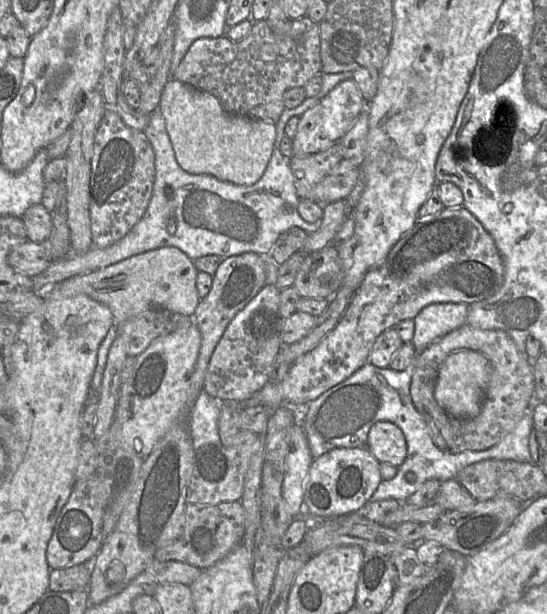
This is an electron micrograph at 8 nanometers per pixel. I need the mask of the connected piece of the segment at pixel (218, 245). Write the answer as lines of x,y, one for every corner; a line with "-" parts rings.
351,71
322,74
321,90
315,97
306,98
294,109
284,109
275,124
276,138
268,166
262,177
250,186
236,185
210,175
192,175
184,171
176,161
164,117
157,106
149,114
149,123
143,130
155,155
155,181
149,205
142,218
124,237
105,248
93,246
85,253
76,254
72,251
70,256
53,260
46,270
32,277
34,290
42,292
72,276
89,273
156,248
176,247
191,260
206,255
228,258
247,252
268,256
278,237
293,227
298,227
308,234
317,232
321,221
308,223
298,213
300,198
295,189
289,160
281,154
279,147
289,119
302,116
336,85
352,79
352,76

